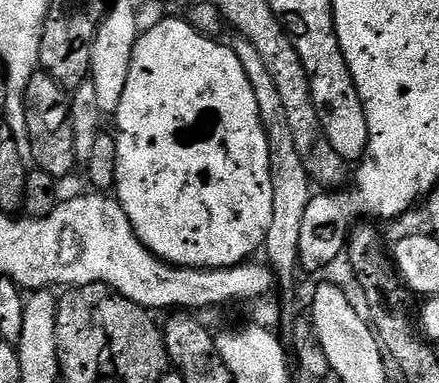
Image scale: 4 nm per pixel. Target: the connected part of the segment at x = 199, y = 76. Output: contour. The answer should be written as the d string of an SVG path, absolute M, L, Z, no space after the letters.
M165 19L162 23L154 25L150 31L142 30L140 32L137 44L131 48L129 57L129 72L127 73L127 85L123 85L123 97L119 101L119 109L115 112L117 119L117 131L115 130L115 138L117 141L117 181L115 184L115 198L120 203L123 213L127 213L127 217L131 221L131 225L135 229L135 233L139 237L139 241L143 241L143 245L151 253L155 253L165 263L171 263L174 267L236 267L239 263L252 260L253 255L262 250L267 237L267 229L271 229L271 161L269 160L269 146L267 145L267 133L261 124L259 117L259 101L255 101L255 89L251 89L251 81L247 81L247 73L243 73L243 65L239 61L239 57L234 53L232 46L225 47L216 38L208 35L201 35L187 22L181 19Z

